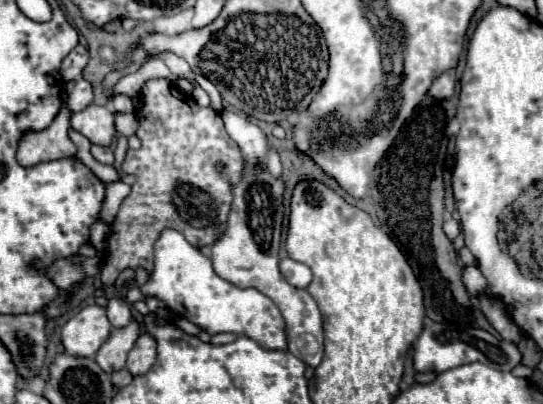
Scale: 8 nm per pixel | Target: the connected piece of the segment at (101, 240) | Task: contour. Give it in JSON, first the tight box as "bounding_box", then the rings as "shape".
{"bounding_box":[91,221,109,257],"shape":[[[97,221],[91,225],[91,245],[97,249],[97,255],[103,257],[105,253],[105,239],[107,239],[107,233],[109,233],[109,227],[103,223],[103,221]]]}

